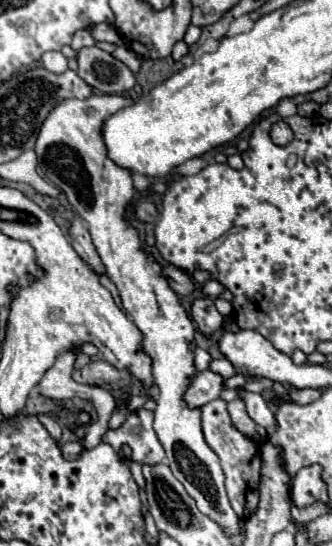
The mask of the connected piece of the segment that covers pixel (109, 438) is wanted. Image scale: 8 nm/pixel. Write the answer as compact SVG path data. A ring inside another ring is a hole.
M138 409L132 411L126 421L122 423L122 427L118 429L108 429L102 435L102 441L112 445L116 449L116 453L120 455L120 459L126 461L122 447L128 445L132 449L130 461L136 463L148 463L148 465L158 465L166 459L164 447L156 437L156 431L152 427L154 421L154 413L148 409Z

